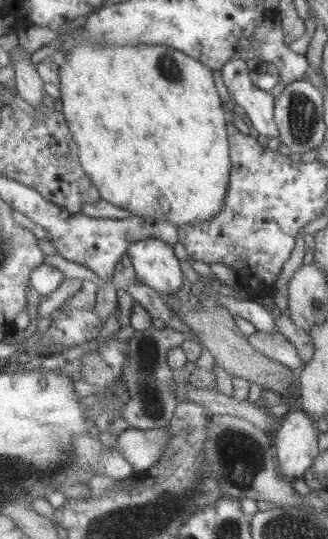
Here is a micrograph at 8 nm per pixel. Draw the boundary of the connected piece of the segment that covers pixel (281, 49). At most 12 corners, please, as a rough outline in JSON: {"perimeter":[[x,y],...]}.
{"perimeter":[[278,16],[256,25],[258,57],[278,69],[280,84],[302,79],[304,55],[284,44]]}

